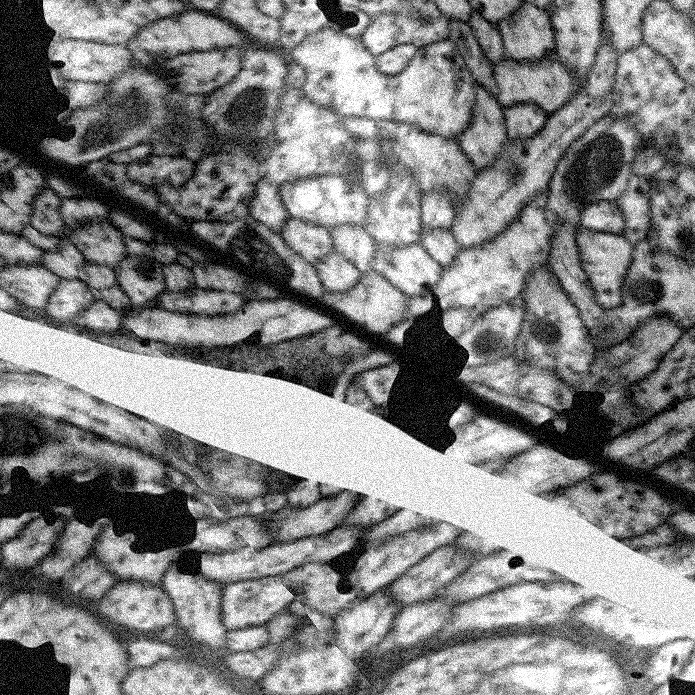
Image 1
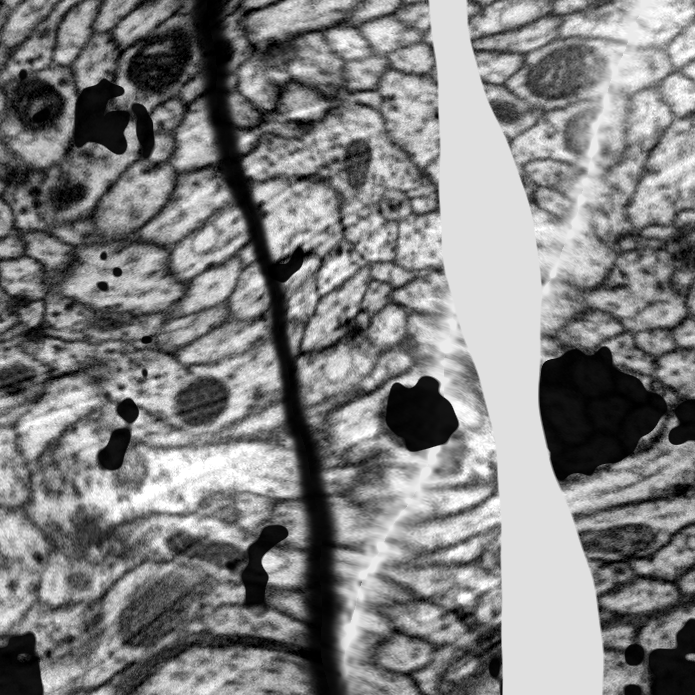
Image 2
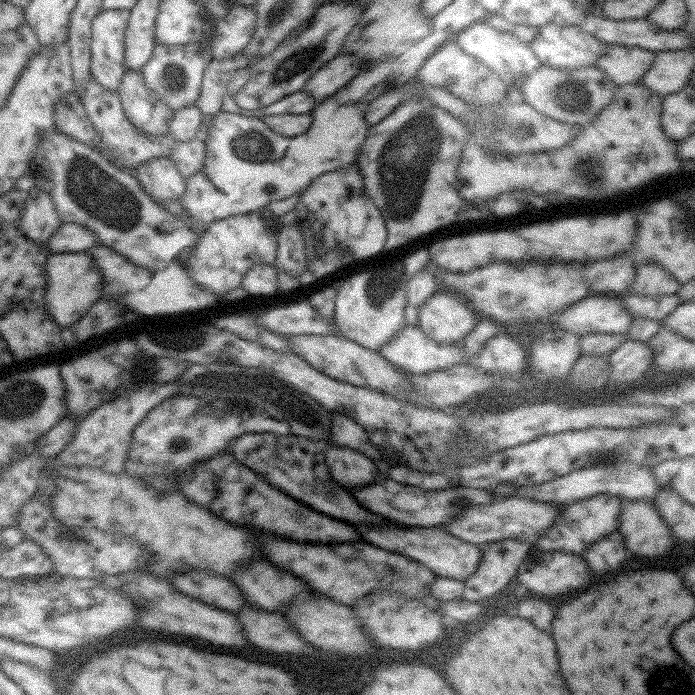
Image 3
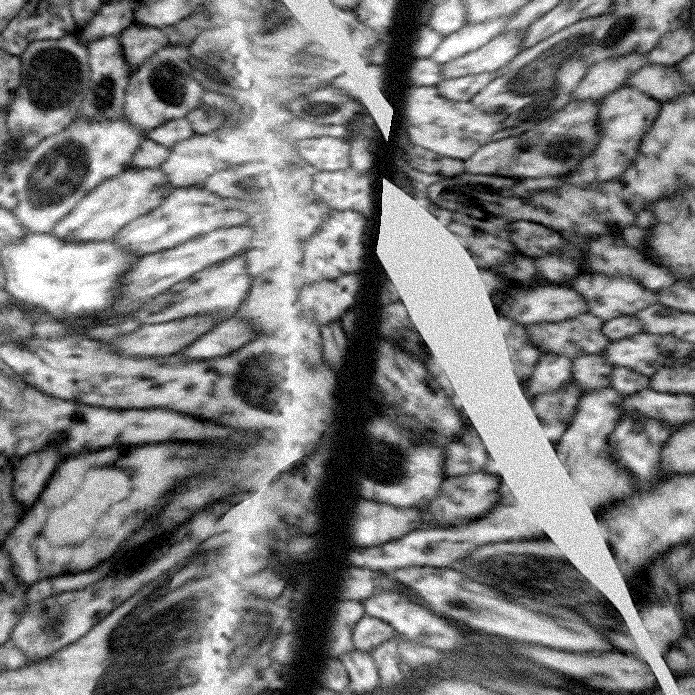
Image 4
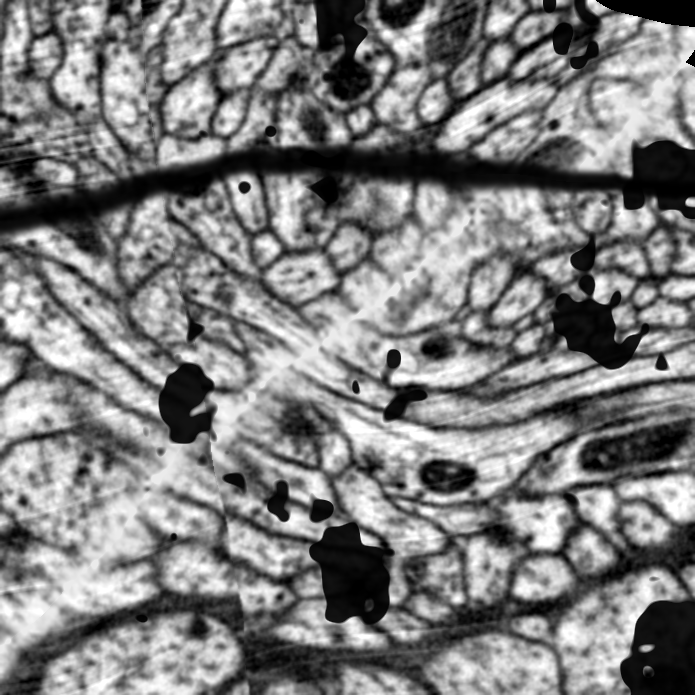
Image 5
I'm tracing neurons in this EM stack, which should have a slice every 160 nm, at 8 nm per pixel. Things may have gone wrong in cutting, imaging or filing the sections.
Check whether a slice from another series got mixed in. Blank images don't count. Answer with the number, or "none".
none

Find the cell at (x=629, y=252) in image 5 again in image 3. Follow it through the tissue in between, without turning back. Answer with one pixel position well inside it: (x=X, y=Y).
(x=609, y=277)

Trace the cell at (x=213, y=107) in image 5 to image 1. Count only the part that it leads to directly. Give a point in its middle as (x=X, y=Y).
(x=531, y=34)

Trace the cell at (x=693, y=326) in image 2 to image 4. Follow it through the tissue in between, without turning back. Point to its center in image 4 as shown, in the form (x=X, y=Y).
(x=659, y=320)

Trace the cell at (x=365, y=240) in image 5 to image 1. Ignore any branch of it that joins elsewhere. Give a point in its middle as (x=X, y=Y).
(x=351, y=241)

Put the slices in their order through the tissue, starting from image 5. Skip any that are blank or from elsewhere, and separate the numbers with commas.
5, 1, 3, 2, 4

